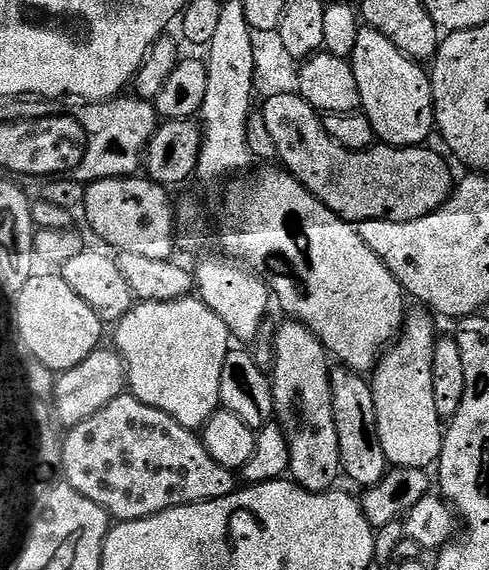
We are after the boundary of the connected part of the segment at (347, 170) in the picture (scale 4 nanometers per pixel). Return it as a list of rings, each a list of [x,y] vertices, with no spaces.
[[[294,95],[269,96],[262,100],[261,114],[265,121],[265,129],[273,137],[277,147],[278,162],[291,176],[313,197],[317,197],[333,213],[346,219],[348,223],[356,225],[370,219],[384,219],[385,221],[417,221],[426,215],[432,215],[438,207],[447,202],[453,190],[453,178],[447,168],[448,160],[426,147],[389,147],[376,145],[365,151],[350,151],[345,149],[325,129],[320,112],[303,100],[303,96]]]

